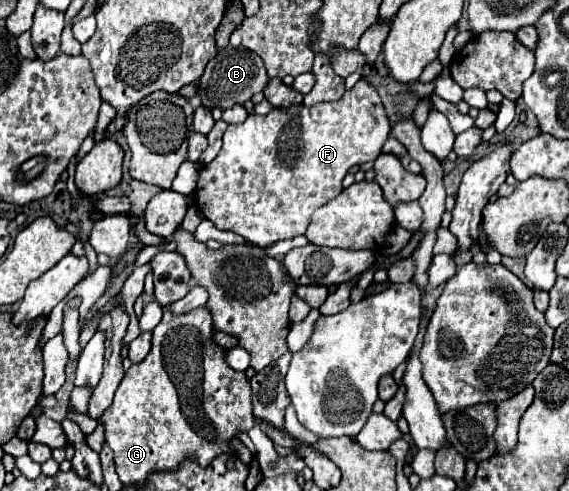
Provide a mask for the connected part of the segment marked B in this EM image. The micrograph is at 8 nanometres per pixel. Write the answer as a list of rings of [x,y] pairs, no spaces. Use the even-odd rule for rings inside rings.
[[[225,47],[225,49],[217,51],[217,55],[205,65],[205,71],[197,85],[197,95],[201,99],[201,105],[207,107],[209,111],[213,111],[213,109],[225,111],[237,103],[243,105],[255,93],[261,93],[265,89],[267,81],[269,81],[269,77],[265,73],[265,65],[263,65],[261,57],[251,53],[249,49]]]

